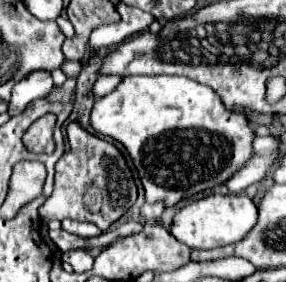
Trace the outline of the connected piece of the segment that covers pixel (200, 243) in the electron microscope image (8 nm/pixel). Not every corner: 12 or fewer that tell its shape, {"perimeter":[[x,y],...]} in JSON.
{"perimeter":[[247,195],[181,207],[171,235],[191,249],[235,243],[257,223]]}

